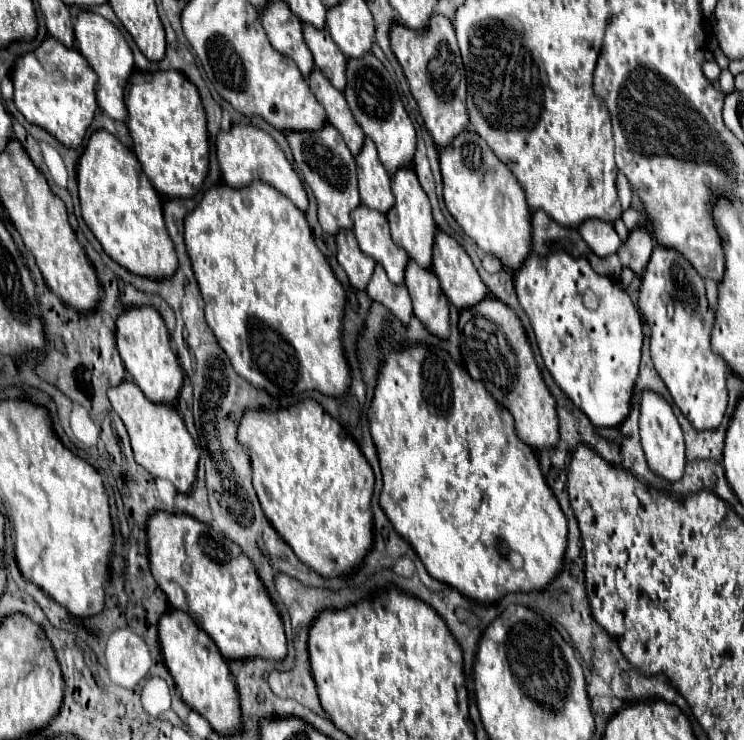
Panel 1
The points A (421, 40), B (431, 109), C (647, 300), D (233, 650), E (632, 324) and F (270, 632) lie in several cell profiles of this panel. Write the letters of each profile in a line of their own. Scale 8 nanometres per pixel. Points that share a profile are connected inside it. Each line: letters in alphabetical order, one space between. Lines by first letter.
A B
C
D F
E

